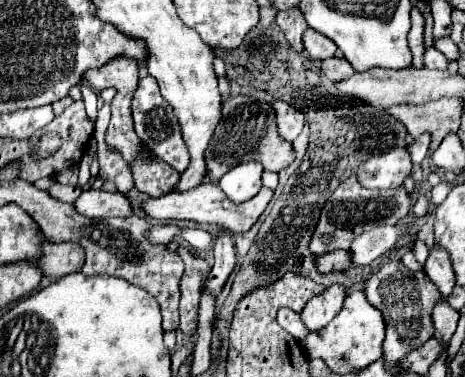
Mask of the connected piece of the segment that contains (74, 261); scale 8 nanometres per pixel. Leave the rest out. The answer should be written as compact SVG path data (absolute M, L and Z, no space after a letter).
M42 236L36 266L48 280L54 282L84 266L84 248L80 248L76 242L50 242L46 236Z

